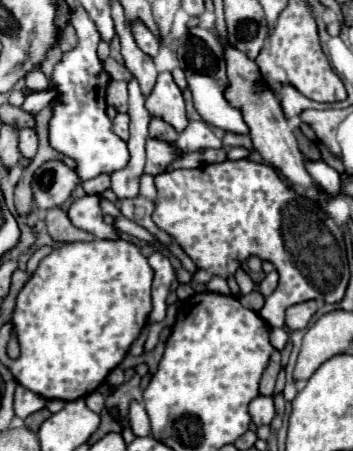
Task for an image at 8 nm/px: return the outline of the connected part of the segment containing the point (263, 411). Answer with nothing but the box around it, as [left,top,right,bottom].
[248,396,274,426]

